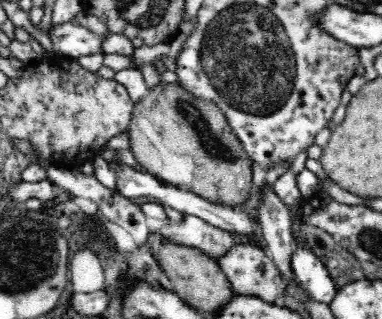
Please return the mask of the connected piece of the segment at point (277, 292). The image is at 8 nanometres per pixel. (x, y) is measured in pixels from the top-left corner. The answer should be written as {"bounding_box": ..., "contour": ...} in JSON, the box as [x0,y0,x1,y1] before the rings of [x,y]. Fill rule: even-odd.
{"bounding_box":[217,243,286,303],"contour":[[[237,243],[227,255],[219,257],[217,263],[236,295],[255,296],[268,303],[274,303],[278,297],[284,296],[286,283],[271,256],[262,248]]]}

